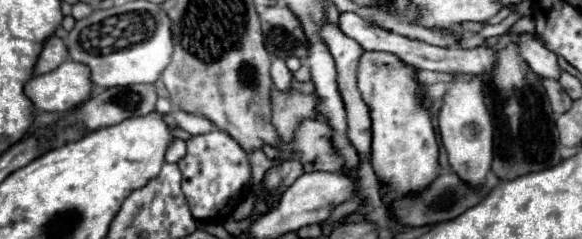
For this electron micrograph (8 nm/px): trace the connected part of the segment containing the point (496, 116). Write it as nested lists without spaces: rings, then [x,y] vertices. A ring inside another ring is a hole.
[[[507,43],[505,47],[495,51],[495,65],[491,73],[483,75],[481,81],[485,105],[495,127],[493,173],[499,179],[507,181],[531,171],[543,171],[557,165],[561,161],[561,155],[547,93],[543,93],[543,85],[537,73],[531,73],[527,61],[519,57],[519,47],[515,43]]]

